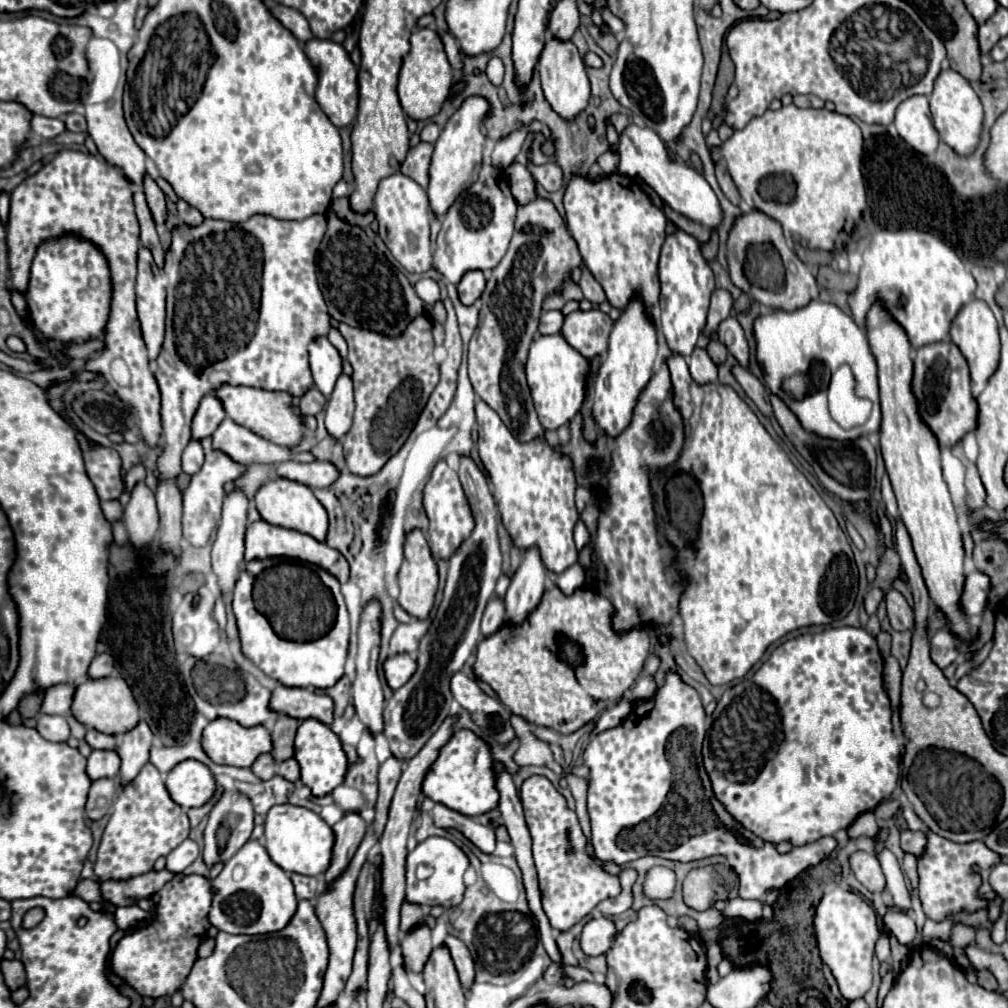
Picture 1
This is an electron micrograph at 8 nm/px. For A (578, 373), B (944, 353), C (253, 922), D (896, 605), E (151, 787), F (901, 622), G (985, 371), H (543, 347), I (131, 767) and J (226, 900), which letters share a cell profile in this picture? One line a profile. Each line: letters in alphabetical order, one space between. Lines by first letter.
A H
B
C J
D F
E
G
I

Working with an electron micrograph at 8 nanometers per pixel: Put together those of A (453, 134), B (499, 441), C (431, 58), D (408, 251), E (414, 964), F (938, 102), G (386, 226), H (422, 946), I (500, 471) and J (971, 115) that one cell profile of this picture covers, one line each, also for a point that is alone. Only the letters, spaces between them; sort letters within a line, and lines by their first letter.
A
B I
C
D G
E H
F J

